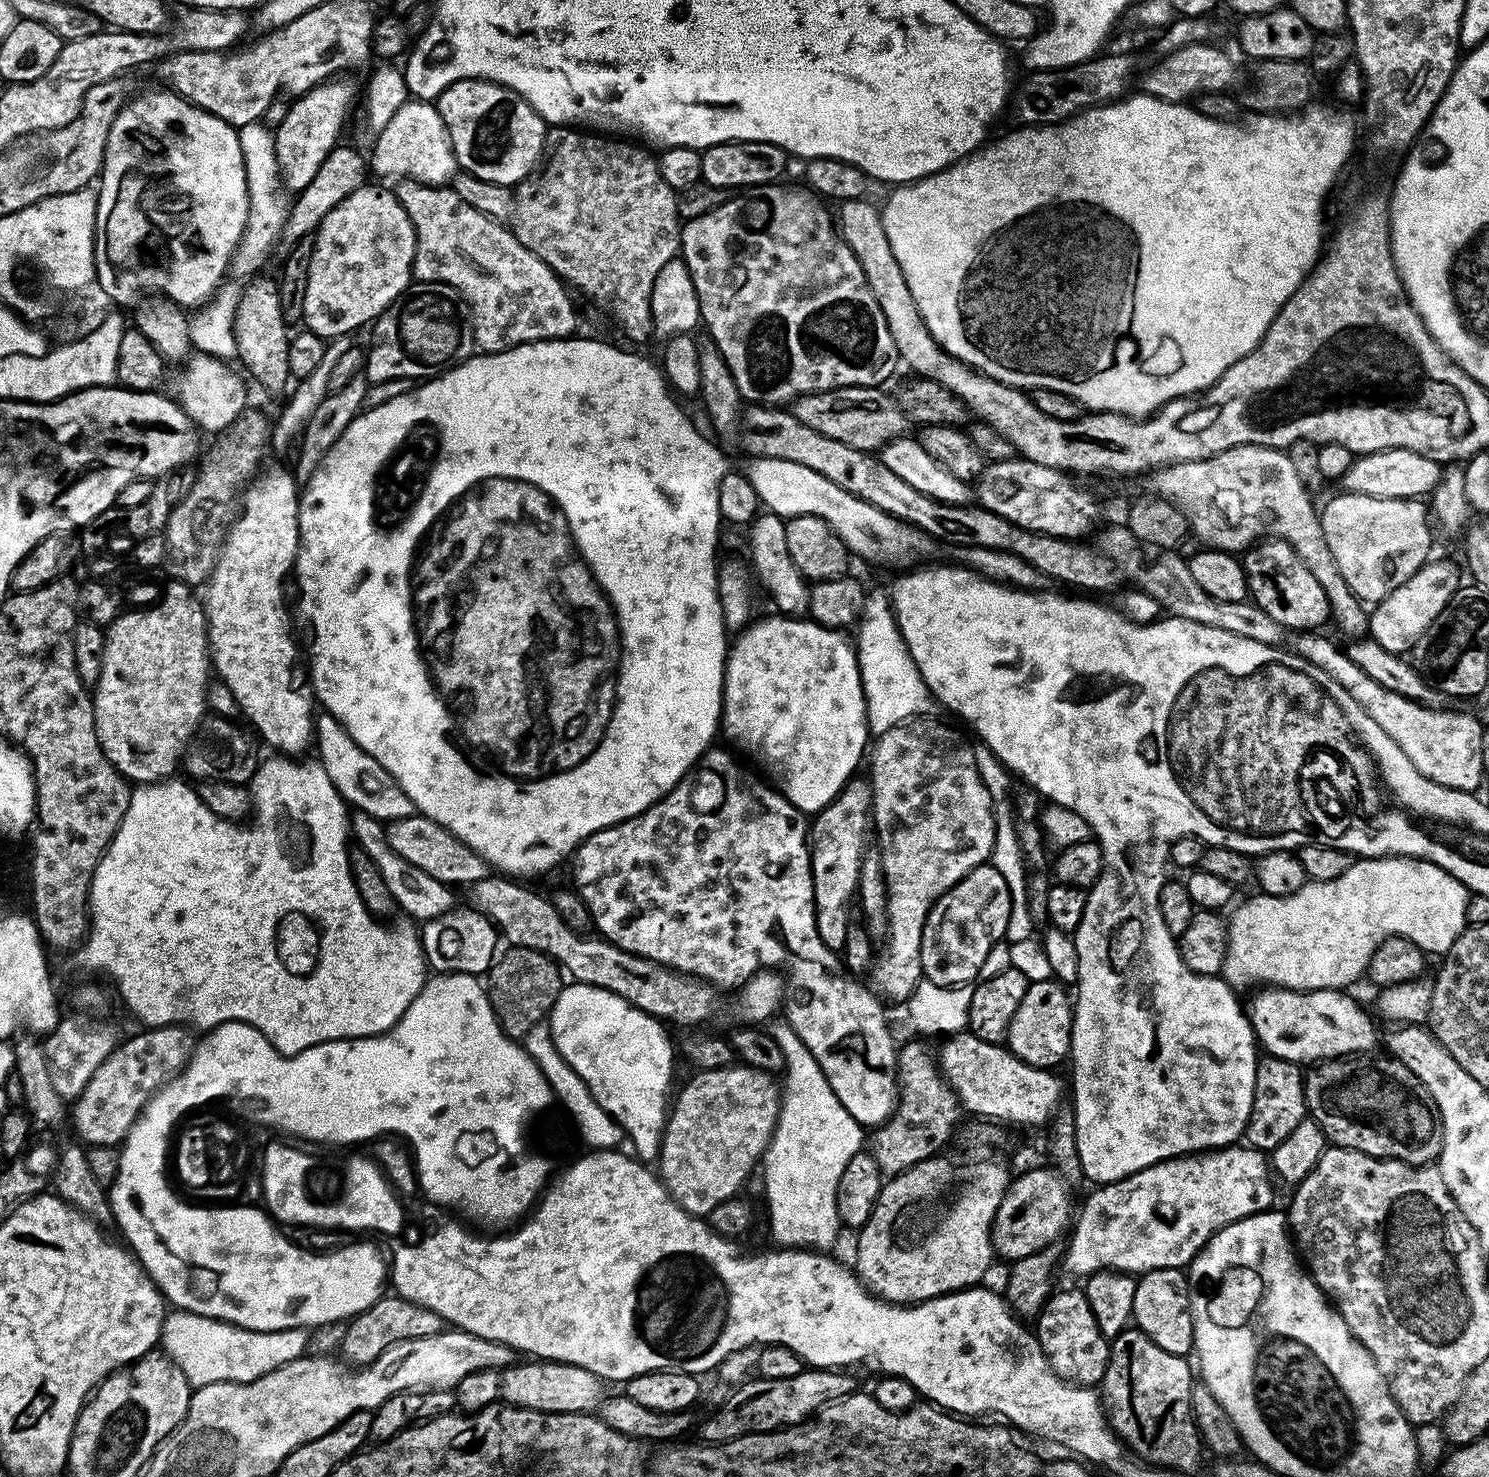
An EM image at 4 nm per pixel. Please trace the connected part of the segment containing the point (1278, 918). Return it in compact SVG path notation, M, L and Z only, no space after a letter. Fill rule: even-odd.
M1382 856L1379 858L1360 858L1348 864L1346 874L1334 878L1330 882L1318 882L1317 880L1308 880L1300 889L1292 894L1285 896L1269 896L1257 894L1252 896L1245 904L1240 904L1232 912L1232 917L1227 917L1228 925L1228 953L1224 959L1222 969L1223 979L1232 985L1233 989L1241 990L1247 984L1256 984L1255 986L1275 986L1277 988L1291 988L1293 992L1313 992L1319 988L1335 988L1337 990L1347 989L1347 984L1355 982L1359 976L1363 977L1368 970L1368 963L1372 957L1372 952L1377 944L1388 936L1401 936L1410 942L1414 942L1426 954L1443 954L1454 946L1454 942L1464 933L1466 927L1466 902L1470 895L1469 889L1459 880L1459 875L1447 872L1444 868L1439 868L1436 864L1423 858L1413 858L1411 856Z

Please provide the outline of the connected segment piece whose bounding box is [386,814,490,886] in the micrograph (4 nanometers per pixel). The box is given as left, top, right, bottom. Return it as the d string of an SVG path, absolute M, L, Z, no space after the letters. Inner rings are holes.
M413 814L404 820L394 820L387 825L388 845L415 871L430 874L437 885L461 884L467 886L490 876L490 865L470 846L463 844L450 830L428 816Z

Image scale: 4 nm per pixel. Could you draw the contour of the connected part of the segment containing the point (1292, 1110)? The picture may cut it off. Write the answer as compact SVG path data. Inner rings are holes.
M1265 1055L1257 1059L1256 1081L1254 1082L1254 1106L1248 1119L1246 1140L1253 1148L1271 1150L1277 1148L1290 1134L1290 1130L1300 1128L1306 1120L1304 1107L1304 1078L1301 1065L1277 1056Z

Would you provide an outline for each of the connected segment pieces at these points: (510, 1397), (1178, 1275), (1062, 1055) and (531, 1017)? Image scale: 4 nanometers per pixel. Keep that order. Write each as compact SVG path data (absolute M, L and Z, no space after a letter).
M532 1358L529 1364L513 1363L500 1372L501 1401L513 1404L513 1409L528 1408L533 1412L582 1412L591 1413L603 1394L605 1385L599 1376L582 1370L582 1366L563 1364L560 1360L541 1360Z
M1159 1268L1143 1273L1136 1281L1132 1320L1159 1348L1175 1356L1187 1357L1193 1351L1194 1326L1188 1297L1188 1278L1181 1269Z
M1055 978L1048 980L1033 979L1029 983L1026 994L1022 994L1022 1002L1018 1002L1018 1010L1014 1010L1014 1018L1010 1018L1006 1047L1009 1052L1035 1068L1055 1069L1069 1059L1072 1047L1072 1021L1074 1004L1070 992L1064 984Z
M508 950L508 953L502 956L486 973L488 1001L492 1003L492 1009L495 1010L504 1033L513 1038L521 1038L520 1036L526 1035L543 1016L545 1019L556 1005L556 999L562 994L562 972L552 960L537 951Z

